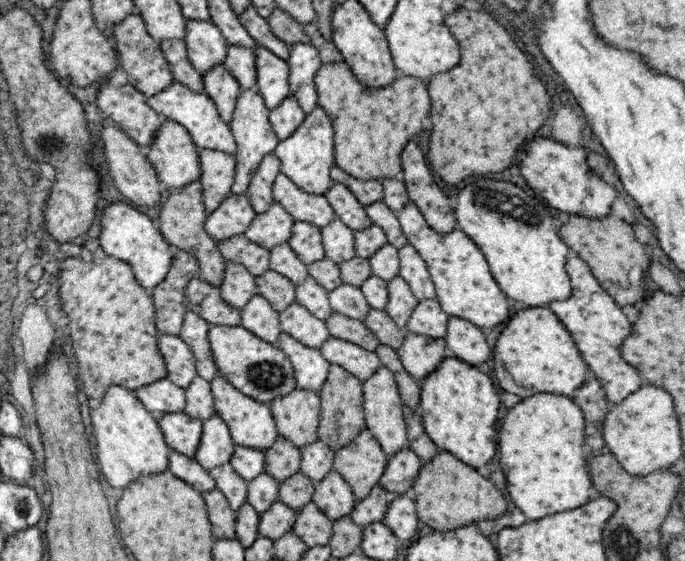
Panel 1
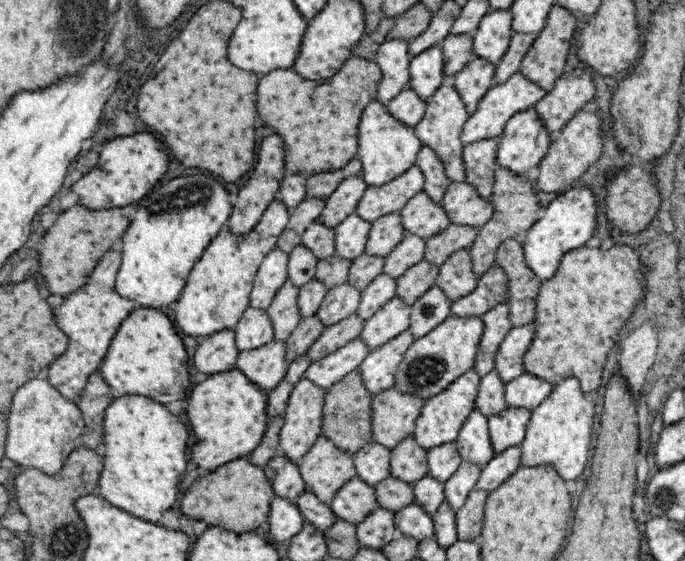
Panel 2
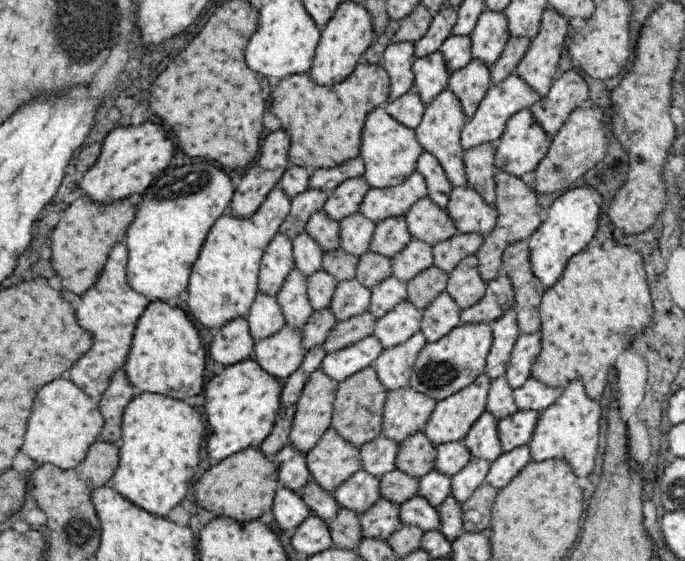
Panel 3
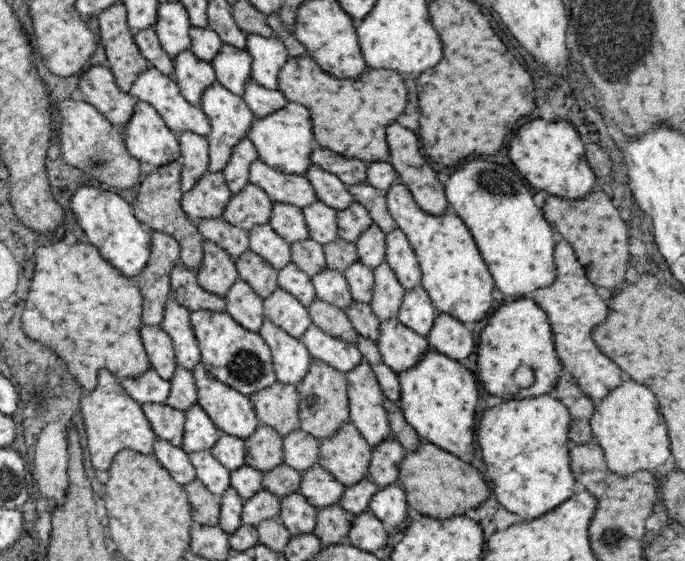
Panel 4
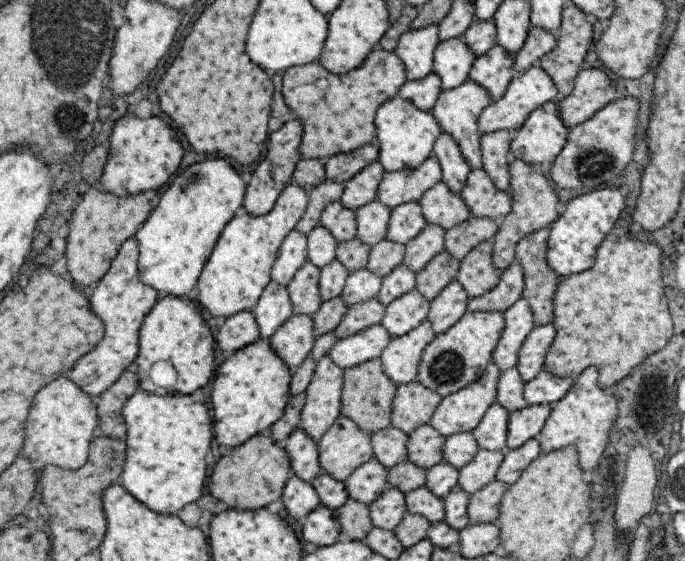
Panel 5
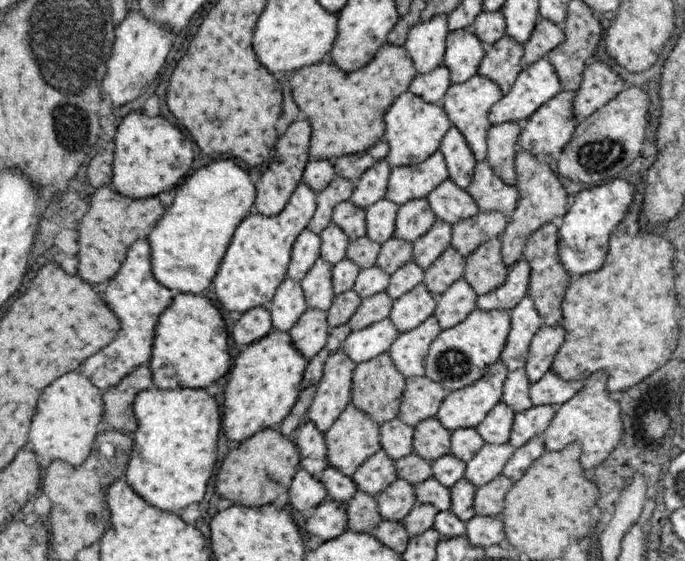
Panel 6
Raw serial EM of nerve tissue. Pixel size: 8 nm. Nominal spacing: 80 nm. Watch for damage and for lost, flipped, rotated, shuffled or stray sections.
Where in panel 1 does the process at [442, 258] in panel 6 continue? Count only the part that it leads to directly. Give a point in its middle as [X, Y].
[273, 287]

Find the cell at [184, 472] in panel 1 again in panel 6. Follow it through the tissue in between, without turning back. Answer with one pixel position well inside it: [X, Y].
[523, 457]

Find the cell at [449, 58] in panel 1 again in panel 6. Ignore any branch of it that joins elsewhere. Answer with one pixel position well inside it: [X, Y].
[293, 32]

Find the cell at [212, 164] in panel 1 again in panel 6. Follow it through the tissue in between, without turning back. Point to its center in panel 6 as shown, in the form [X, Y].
[502, 139]

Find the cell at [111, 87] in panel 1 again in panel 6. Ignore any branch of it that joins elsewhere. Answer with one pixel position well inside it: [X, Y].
[600, 84]

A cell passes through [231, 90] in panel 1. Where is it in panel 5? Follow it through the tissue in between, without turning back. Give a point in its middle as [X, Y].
[495, 71]

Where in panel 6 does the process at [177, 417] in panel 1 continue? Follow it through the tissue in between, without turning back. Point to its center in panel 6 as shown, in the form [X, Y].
[526, 425]

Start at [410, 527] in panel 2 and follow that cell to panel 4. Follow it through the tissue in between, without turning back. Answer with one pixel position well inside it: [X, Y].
[264, 504]

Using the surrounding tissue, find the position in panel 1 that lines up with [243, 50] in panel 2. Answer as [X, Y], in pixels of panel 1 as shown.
[437, 53]

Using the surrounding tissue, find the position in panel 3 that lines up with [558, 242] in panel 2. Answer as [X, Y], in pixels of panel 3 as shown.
[555, 248]

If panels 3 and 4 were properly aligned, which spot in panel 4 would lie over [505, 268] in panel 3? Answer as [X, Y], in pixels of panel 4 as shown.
[183, 260]

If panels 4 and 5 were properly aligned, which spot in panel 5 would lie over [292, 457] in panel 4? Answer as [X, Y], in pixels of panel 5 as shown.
[391, 458]

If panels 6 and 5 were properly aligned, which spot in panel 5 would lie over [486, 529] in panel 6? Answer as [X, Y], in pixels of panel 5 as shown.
[486, 533]

